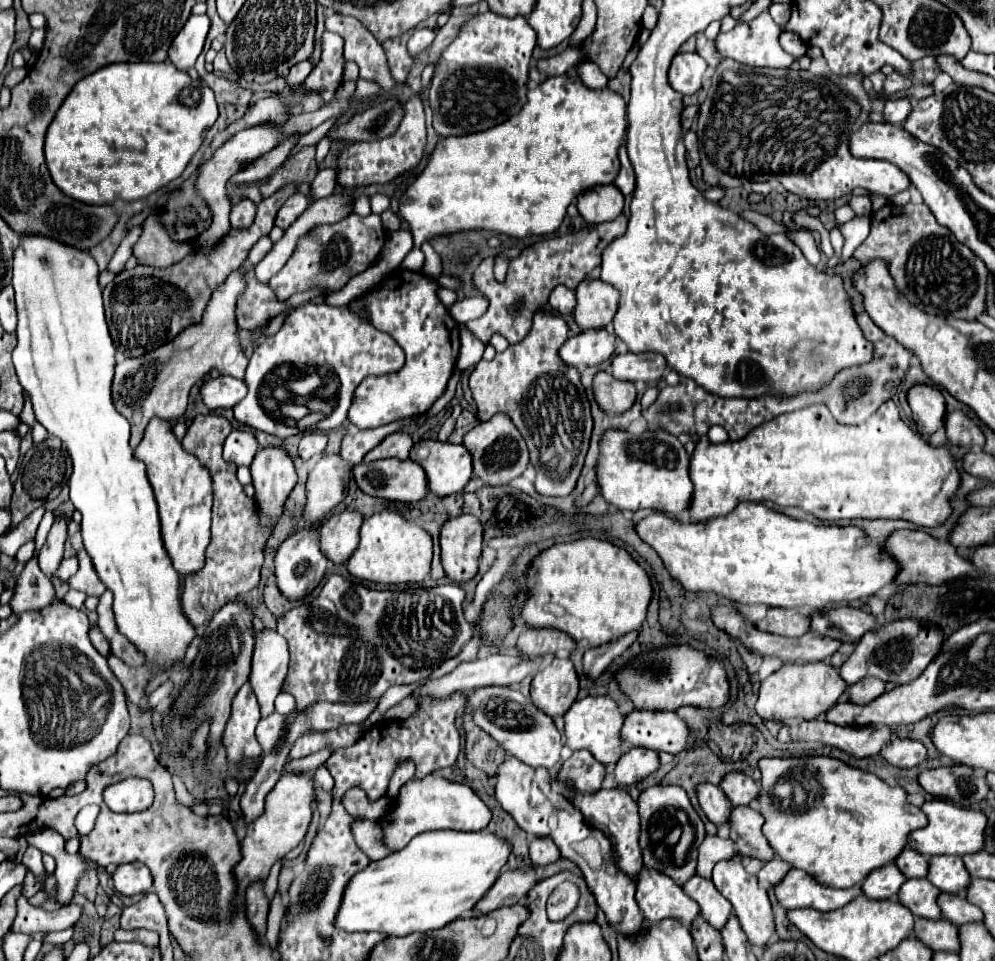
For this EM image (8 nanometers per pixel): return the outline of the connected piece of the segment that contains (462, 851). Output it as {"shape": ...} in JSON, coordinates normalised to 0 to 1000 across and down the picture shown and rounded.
{"shape":[[[433,865],[423,867],[411,875],[409,881],[389,890],[387,894],[373,896],[365,906],[357,908],[347,927],[337,952],[335,963],[347,969],[379,969],[385,973],[405,975],[417,969],[437,969],[447,965],[451,958],[461,956],[467,948],[471,948],[495,921],[502,906],[510,898],[514,881],[508,873],[499,873],[497,869],[479,865],[479,867],[463,867],[463,865]]]}

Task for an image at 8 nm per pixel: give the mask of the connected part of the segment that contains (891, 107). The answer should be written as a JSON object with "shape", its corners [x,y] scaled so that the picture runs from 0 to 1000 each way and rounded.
{"shape":[[[906,101],[906,103],[895,103],[889,107],[889,126],[891,128],[906,128],[914,122],[918,109],[916,109],[916,103],[914,101]]]}

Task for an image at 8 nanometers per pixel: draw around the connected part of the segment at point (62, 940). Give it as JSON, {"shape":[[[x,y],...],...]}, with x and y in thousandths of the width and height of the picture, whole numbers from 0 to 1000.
{"shape":[[[65,967],[65,969],[59,969],[59,971],[47,971],[43,975],[43,981],[51,981],[51,983],[65,983],[67,979],[71,979],[71,975],[75,973],[77,967]]]}

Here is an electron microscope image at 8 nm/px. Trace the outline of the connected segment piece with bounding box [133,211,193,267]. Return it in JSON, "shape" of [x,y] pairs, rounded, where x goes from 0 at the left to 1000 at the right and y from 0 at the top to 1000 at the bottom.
{"shape":[[[154,220],[142,236],[144,242],[134,257],[134,263],[140,267],[142,276],[168,278],[170,274],[178,274],[194,259],[190,253],[178,253],[172,249],[170,240],[164,236],[164,232],[160,232],[160,220]]]}

